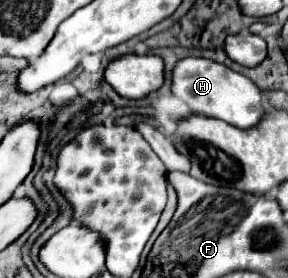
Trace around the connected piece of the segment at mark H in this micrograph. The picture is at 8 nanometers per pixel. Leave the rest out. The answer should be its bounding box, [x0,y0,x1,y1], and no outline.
[173,58,269,128]

